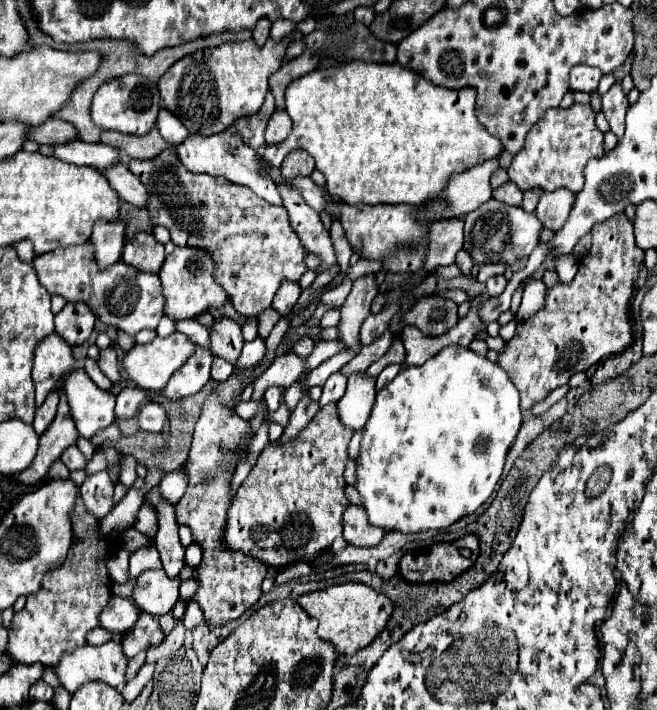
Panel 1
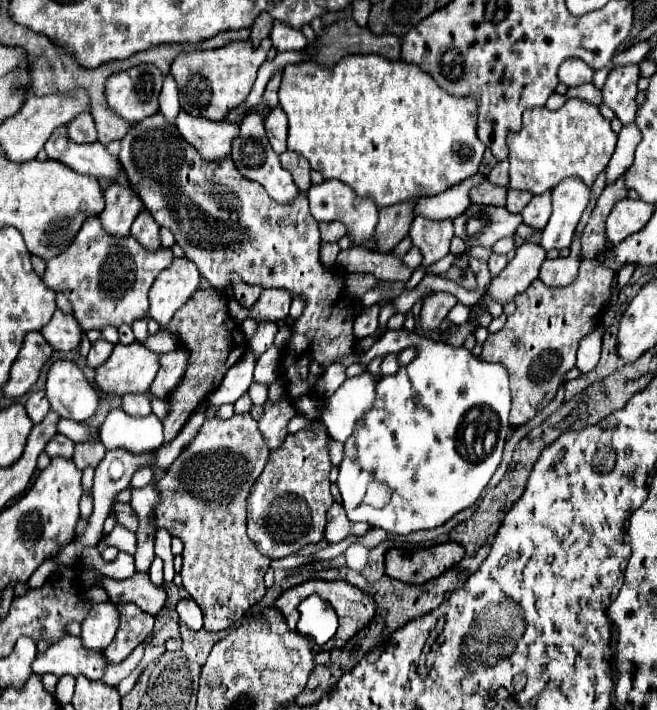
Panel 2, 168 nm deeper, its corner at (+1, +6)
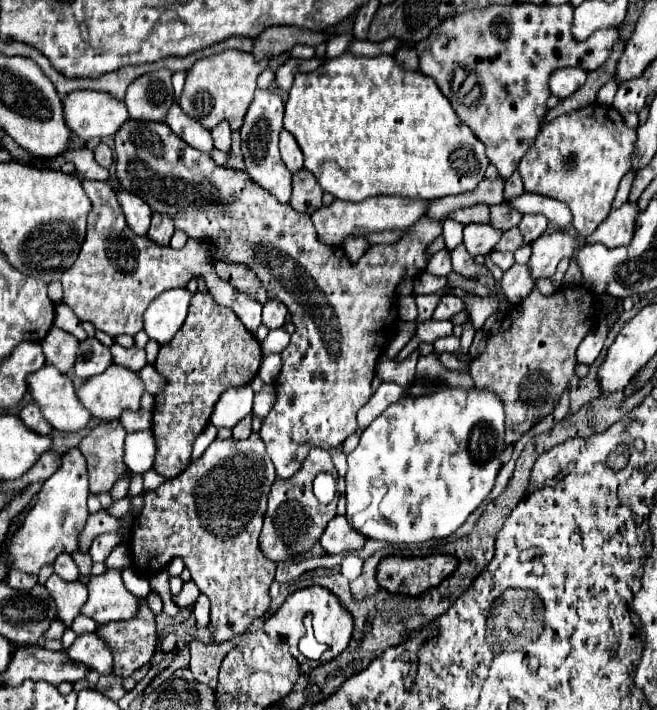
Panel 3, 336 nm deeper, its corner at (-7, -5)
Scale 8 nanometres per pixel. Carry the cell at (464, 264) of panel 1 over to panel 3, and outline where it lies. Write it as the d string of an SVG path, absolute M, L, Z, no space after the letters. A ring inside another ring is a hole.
M459 244L453 252L451 252L451 258L453 258L453 270L465 278L477 278L481 274L481 266L465 252L463 244Z

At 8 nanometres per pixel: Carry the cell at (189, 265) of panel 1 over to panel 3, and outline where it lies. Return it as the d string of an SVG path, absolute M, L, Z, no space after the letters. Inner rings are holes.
M185 288L167 290L159 294L145 312L143 330L147 332L147 336L159 344L167 344L169 340L173 340L187 316L189 302L191 292L187 292Z

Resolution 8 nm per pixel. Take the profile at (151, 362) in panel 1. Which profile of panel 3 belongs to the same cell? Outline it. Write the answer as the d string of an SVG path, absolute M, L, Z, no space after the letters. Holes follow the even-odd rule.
M111 364L111 368L99 376L85 380L77 388L77 398L93 418L111 422L117 420L123 410L139 410L143 392L143 382L137 372Z

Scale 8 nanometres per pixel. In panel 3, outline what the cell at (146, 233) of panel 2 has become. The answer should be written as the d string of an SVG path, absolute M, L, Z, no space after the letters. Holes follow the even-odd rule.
M153 212L153 218L151 218L151 228L147 232L147 236L151 240L155 240L157 244L161 246L167 246L171 236L175 232L175 226L171 224L171 216L167 214L161 214L161 212Z

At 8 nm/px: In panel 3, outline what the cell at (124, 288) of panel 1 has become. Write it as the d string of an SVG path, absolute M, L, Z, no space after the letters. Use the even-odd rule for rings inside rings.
M83 178L81 184L93 208L91 216L87 216L87 236L83 248L75 264L61 278L65 292L63 304L73 308L81 320L91 322L97 330L103 330L109 336L135 336L135 346L145 348L149 338L139 330L143 328L143 312L151 300L165 290L185 288L191 278L203 278L215 302L231 308L243 326L255 334L261 324L261 304L217 276L213 264L207 260L207 248L203 248L203 244L189 238L181 250L173 250L171 246L155 244L147 236L135 236L135 232L125 226L123 210L119 208L115 192L107 182Z

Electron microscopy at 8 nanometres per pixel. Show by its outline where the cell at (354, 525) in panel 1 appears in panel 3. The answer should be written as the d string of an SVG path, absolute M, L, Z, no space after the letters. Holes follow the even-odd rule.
M335 516L335 518L327 524L323 536L319 538L319 544L323 546L323 550L325 550L327 554L355 552L355 550L363 548L365 536L359 536L359 532L355 532L355 530L347 524L345 516Z

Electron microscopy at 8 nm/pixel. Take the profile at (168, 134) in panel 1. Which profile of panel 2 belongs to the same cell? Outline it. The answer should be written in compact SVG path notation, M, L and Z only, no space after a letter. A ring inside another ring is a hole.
M167 75L161 95L159 95L159 113L167 119L167 123L175 125L179 111L181 111L181 107L179 107L179 99L177 99L177 85L175 85L173 77Z

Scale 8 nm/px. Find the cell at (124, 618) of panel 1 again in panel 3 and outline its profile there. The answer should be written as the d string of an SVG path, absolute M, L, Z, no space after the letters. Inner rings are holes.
M97 634L77 636L77 640L71 644L69 650L65 650L65 654L75 662L85 664L89 670L111 674L111 650L103 640L99 640Z

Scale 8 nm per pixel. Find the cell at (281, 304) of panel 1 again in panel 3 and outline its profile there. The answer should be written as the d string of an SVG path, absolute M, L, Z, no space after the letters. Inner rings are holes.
M269 298L263 306L263 324L273 330L273 328L281 328L285 320L287 320L285 304L277 298Z

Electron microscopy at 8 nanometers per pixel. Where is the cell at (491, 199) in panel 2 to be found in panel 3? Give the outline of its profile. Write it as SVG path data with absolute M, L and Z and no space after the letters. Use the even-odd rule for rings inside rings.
M475 204L475 206L459 208L451 214L447 214L447 218L457 220L463 226L467 226L467 224L487 224L489 222L489 206L487 204Z

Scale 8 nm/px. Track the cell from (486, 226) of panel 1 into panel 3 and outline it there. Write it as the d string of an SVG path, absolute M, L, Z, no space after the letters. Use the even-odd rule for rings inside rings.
M467 224L463 228L463 244L473 258L479 254L487 256L501 240L501 236L503 232L491 228L489 224Z

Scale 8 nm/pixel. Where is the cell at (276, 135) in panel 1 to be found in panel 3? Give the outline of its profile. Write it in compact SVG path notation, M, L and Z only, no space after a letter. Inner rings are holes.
M287 130L281 132L281 142L279 142L279 148L281 148L281 158L285 162L285 166L291 170L291 172L297 172L303 168L303 152L299 152L299 144L297 140L293 138L293 134L289 134Z

